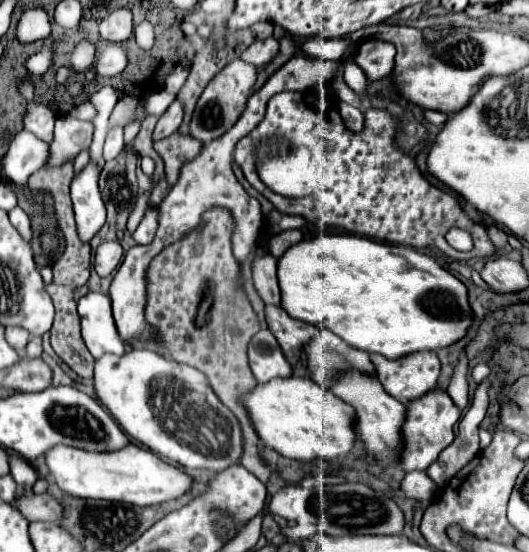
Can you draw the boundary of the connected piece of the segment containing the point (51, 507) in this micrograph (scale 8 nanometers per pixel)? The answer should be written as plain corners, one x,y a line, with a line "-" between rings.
30,494
16,500
16,506
22,514
28,516
30,522
44,520
44,522
60,522
62,508
60,502
48,494

